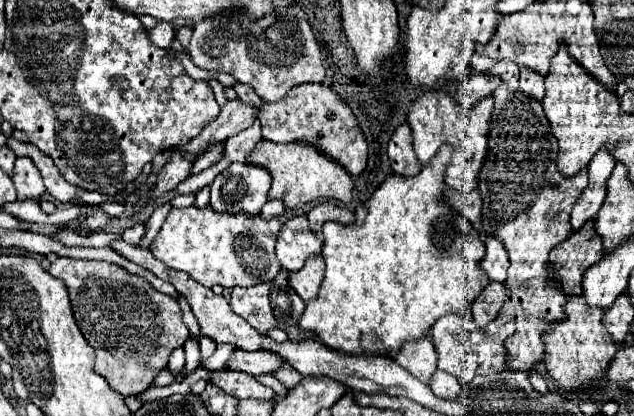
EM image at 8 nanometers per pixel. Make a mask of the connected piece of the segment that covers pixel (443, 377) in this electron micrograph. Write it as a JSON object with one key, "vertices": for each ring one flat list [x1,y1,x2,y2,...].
{"vertices":[[437,369,437,371,433,373,429,385,431,385,433,393,439,395,439,397,457,397,459,391,461,391,461,385,459,385,459,381,455,379,455,375,451,375,451,373,447,373,447,371,441,371,441,369]]}

